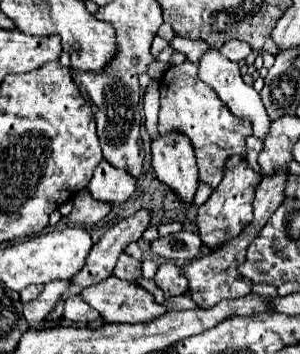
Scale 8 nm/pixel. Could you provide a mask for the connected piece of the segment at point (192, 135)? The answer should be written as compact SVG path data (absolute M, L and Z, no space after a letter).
M189 61L173 65L161 79L159 133L173 129L191 139L199 165L199 179L211 187L217 187L223 179L223 167L231 155L245 155L245 137L253 133L251 125L243 125L239 117L227 111L225 103L215 95L215 91L211 91L211 87L197 77L197 67Z

